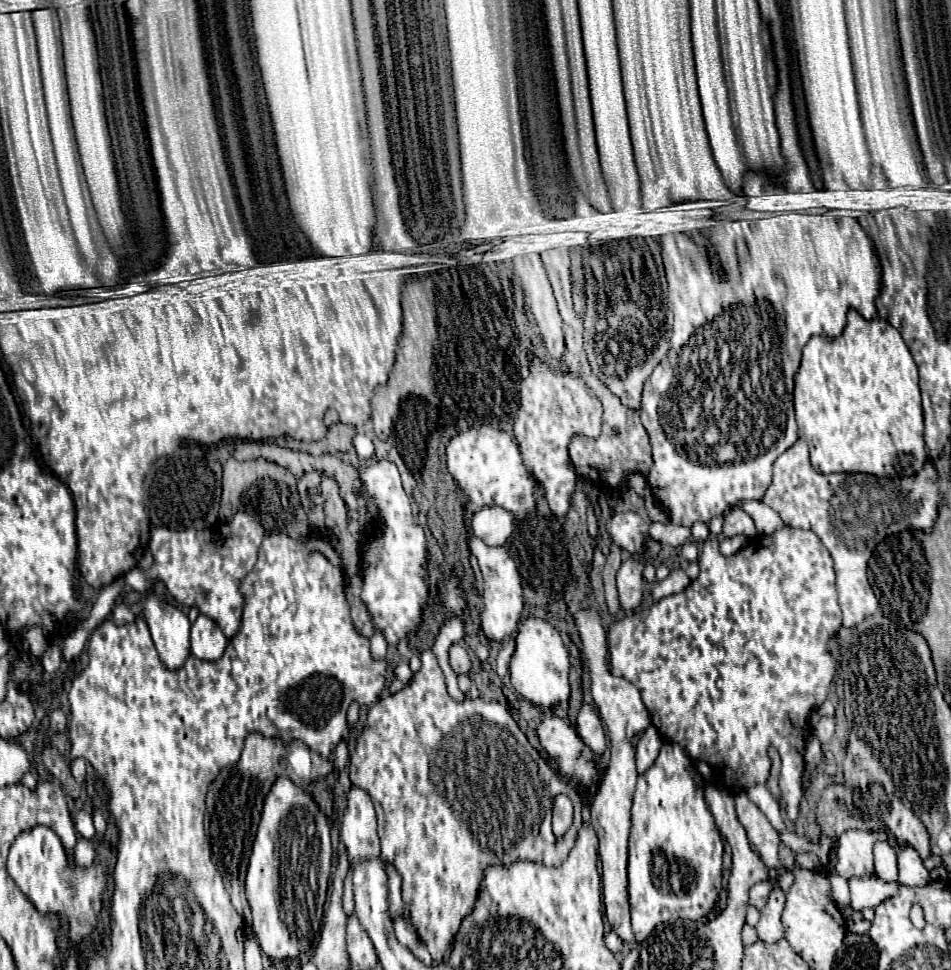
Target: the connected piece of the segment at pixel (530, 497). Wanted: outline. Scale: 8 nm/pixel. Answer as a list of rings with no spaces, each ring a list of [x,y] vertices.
[[[472,426],[450,440],[446,446],[446,462],[448,472],[458,482],[458,488],[468,496],[468,512],[476,514],[484,506],[504,506],[506,510],[512,510],[518,522],[536,510],[536,480],[526,472],[518,444],[510,434],[490,426],[478,426],[476,430]]]

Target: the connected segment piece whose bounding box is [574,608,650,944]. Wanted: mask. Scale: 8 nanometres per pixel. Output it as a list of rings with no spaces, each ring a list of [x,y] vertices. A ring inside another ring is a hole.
[[[582,608],[574,614],[574,624],[582,640],[582,652],[590,668],[592,698],[610,740],[610,762],[602,776],[598,794],[590,804],[592,826],[600,840],[598,854],[602,860],[604,908],[606,908],[606,918],[612,930],[624,940],[624,944],[628,944],[634,940],[632,924],[630,924],[630,904],[628,904],[628,836],[630,836],[630,824],[632,824],[632,814],[630,814],[632,794],[636,790],[636,780],[638,780],[632,738],[650,726],[650,714],[642,702],[640,690],[636,690],[636,686],[632,686],[628,680],[612,676],[608,668],[608,640],[606,640],[606,630],[602,626],[600,612],[596,608]]]

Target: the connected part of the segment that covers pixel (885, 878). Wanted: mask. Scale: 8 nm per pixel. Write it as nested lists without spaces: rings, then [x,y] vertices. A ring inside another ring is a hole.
[[[878,842],[874,846],[874,858],[876,858],[876,874],[882,882],[896,882],[898,884],[898,874],[896,874],[896,852],[892,846]]]

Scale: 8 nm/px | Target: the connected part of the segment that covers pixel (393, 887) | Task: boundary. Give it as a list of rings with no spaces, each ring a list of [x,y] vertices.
[[[386,864],[386,870],[388,870],[388,878],[390,878],[390,908],[392,908],[392,914],[402,914],[402,898],[400,898],[400,876],[398,872]]]

